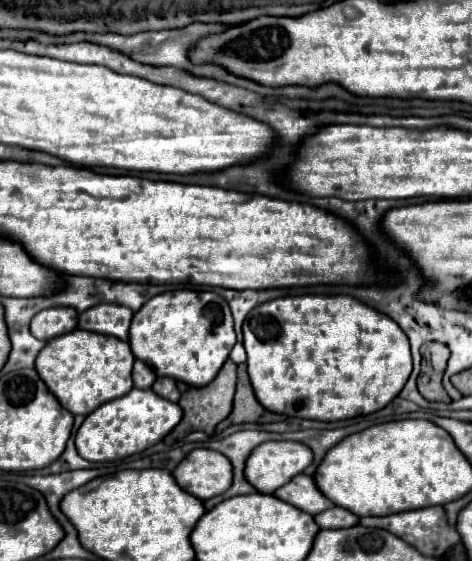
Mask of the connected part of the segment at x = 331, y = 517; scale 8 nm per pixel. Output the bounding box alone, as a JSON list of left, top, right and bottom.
[315,506,359,528]

